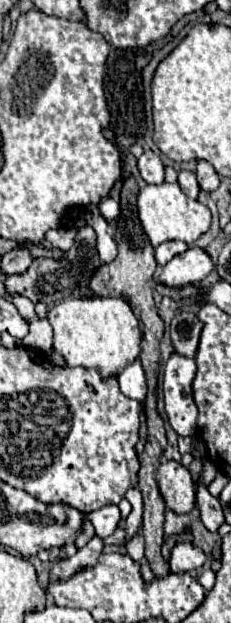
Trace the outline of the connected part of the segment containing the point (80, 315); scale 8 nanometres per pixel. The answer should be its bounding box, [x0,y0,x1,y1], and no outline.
[48,299,142,379]

